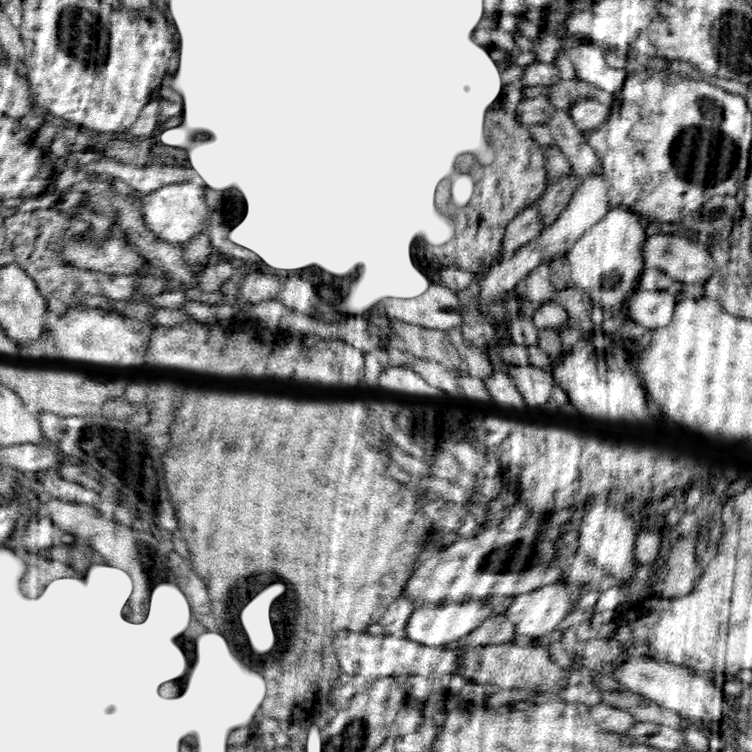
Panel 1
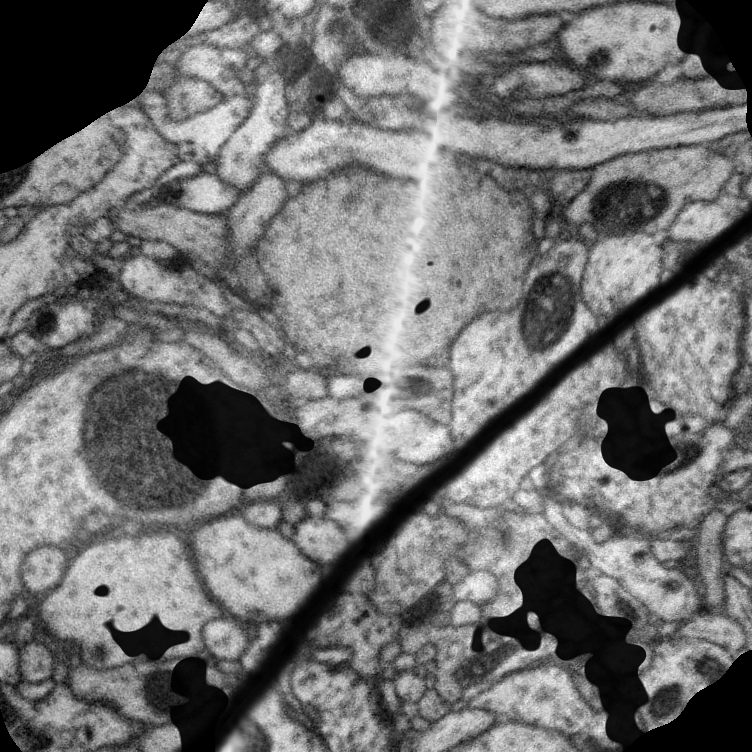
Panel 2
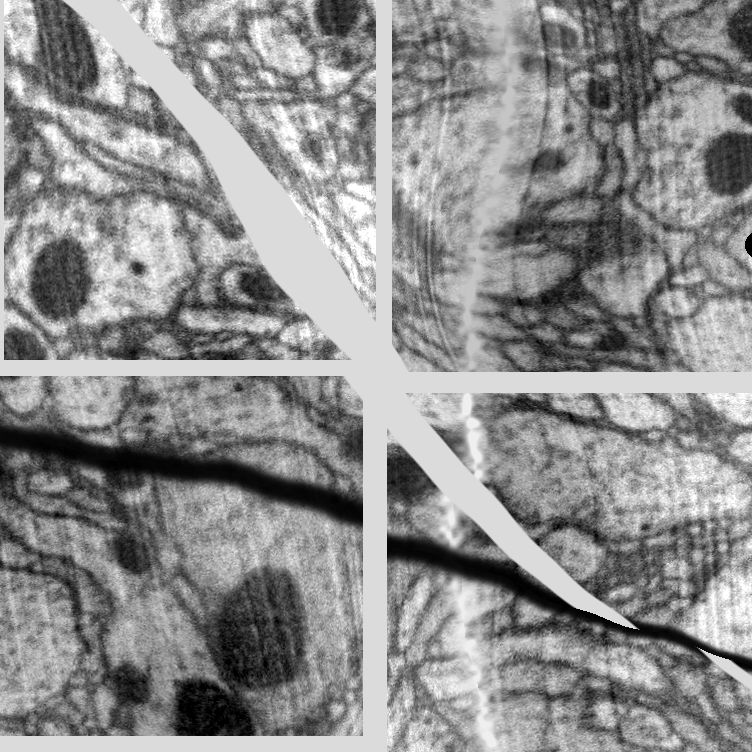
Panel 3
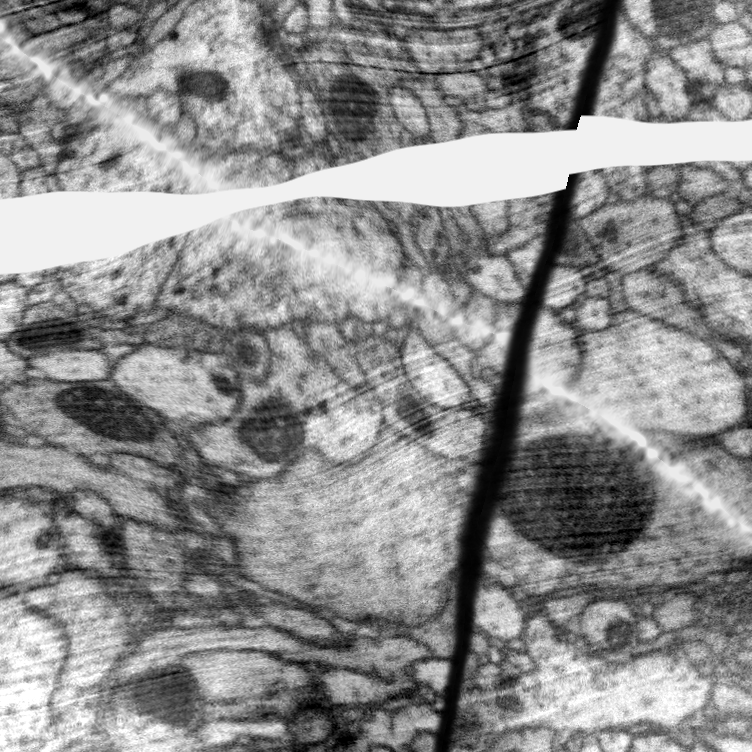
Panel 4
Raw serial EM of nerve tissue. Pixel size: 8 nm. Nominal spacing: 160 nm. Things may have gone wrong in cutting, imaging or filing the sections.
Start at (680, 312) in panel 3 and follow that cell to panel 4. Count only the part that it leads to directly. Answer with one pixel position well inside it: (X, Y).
(594, 315)

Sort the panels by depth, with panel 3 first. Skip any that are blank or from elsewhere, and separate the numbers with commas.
3, 1, 2, 4

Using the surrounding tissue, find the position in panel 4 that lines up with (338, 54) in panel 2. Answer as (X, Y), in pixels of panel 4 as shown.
(248, 696)

